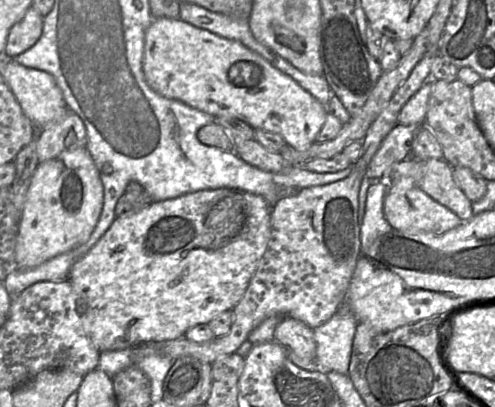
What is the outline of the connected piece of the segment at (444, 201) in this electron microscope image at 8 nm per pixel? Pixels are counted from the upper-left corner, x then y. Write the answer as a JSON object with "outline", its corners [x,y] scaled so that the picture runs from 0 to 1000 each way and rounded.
{"outline":[[[867,391],[855,398],[857,432],[842,457],[873,489],[917,521],[941,545],[956,533],[954,496],[925,459],[915,435],[915,413],[897,391]]]}

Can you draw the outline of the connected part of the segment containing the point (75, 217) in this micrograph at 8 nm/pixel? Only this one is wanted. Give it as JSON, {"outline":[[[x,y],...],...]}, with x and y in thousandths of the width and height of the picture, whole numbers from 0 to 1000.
{"outline":[[[174,361],[129,371],[79,400],[55,469],[30,607],[28,646],[38,661],[63,661],[170,600],[188,570],[208,506],[208,452],[200,420]]]}

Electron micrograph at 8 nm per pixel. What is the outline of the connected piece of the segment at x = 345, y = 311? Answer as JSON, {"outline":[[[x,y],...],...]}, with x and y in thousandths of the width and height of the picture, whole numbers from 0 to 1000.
{"outline":[[[697,742],[665,789],[634,808],[644,907],[703,919],[721,794],[719,776]]]}

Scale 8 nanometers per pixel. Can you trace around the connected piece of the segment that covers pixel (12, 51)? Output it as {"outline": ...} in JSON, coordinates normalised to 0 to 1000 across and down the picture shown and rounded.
{"outline":[[[65,15],[18,76],[8,133],[26,143],[63,118],[81,93],[87,42]]]}

